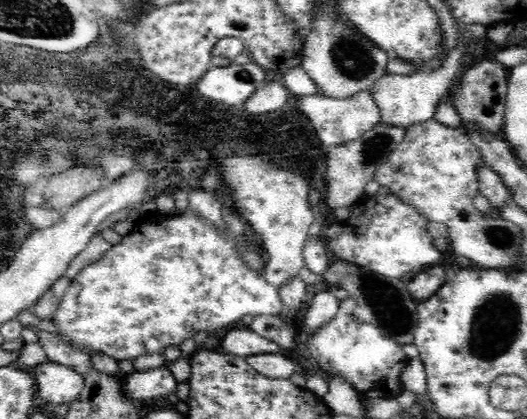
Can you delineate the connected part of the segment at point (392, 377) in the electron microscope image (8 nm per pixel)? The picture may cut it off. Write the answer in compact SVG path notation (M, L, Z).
M351 296L339 301L338 314L330 323L312 335L301 335L301 349L307 356L316 359L316 363L330 377L344 376L356 390L360 403L378 398L395 399L396 394L404 388L401 375L408 361L404 347L387 338L377 325L358 320L355 317L357 307L356 299Z

